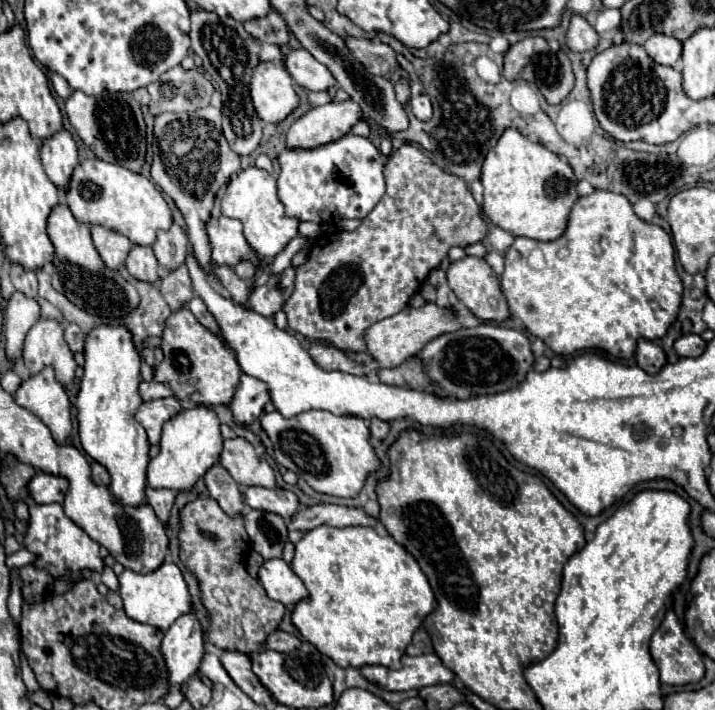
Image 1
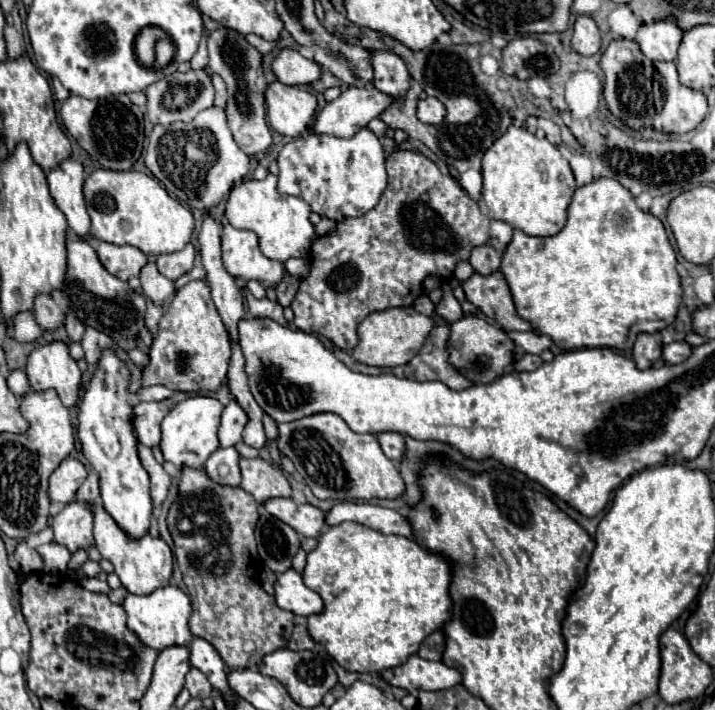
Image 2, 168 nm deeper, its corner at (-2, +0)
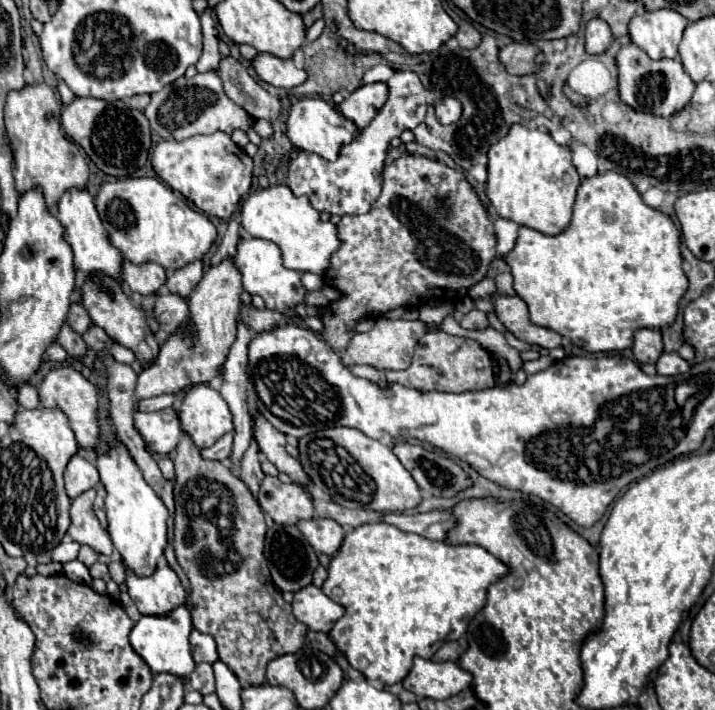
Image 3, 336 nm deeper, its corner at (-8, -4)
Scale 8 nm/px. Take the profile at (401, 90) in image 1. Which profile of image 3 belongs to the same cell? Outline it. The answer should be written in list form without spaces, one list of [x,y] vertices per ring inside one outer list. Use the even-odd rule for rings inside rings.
[[[370,83],[370,85],[356,89],[336,109],[342,117],[356,123],[356,127],[362,131],[372,121],[372,109],[380,111],[380,107],[384,107],[386,99],[388,99],[386,83]]]

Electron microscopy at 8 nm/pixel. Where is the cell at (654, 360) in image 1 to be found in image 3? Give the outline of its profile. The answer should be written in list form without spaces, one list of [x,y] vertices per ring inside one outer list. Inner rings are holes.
[[[638,329],[634,333],[634,357],[640,365],[656,363],[662,355],[662,335],[660,329]]]

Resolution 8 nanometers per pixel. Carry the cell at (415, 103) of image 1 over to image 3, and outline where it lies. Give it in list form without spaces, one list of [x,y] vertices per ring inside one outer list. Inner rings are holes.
[[[444,97],[436,107],[436,119],[442,123],[442,125],[450,125],[450,123],[456,123],[462,115],[462,105],[458,99],[454,97]]]

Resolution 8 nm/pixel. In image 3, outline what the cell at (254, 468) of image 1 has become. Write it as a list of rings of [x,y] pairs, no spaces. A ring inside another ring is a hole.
[[[270,475],[260,481],[258,503],[262,511],[280,525],[296,525],[300,519],[314,517],[312,501],[298,483],[282,483]]]

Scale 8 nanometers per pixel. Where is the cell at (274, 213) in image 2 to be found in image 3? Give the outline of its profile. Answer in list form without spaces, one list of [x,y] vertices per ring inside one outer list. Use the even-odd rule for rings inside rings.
[[[272,185],[268,189],[258,189],[250,193],[242,201],[240,225],[250,237],[274,241],[282,251],[284,267],[294,271],[310,271],[322,275],[330,263],[330,255],[340,245],[336,237],[336,227],[330,221],[322,221],[308,199],[294,197],[286,185]]]

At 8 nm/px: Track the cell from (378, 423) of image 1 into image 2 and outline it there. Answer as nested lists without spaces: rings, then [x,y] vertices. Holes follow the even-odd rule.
[[[382,433],[382,435],[378,435],[378,441],[380,441],[380,447],[382,447],[382,451],[386,453],[388,459],[392,459],[392,461],[402,461],[404,459],[406,443],[404,443],[402,435]]]

